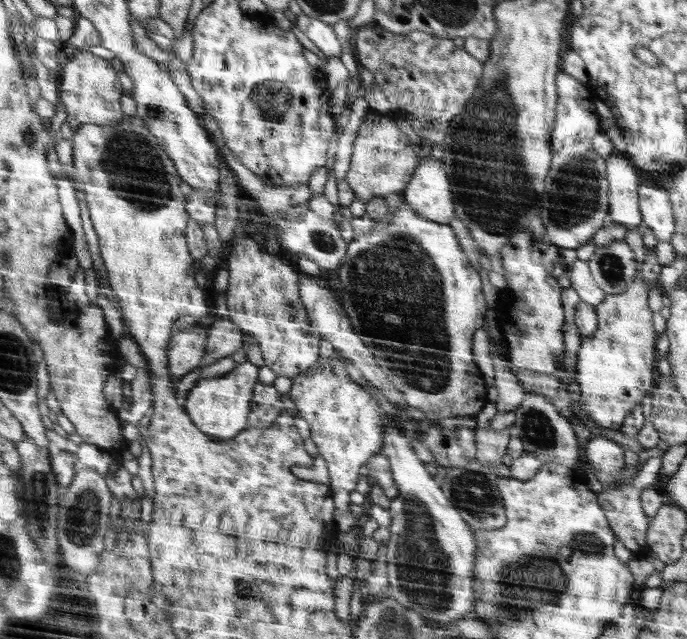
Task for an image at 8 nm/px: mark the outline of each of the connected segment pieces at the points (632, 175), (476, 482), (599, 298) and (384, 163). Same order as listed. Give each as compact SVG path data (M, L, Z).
M607 162L609 218L611 224L637 228L643 221L639 209L639 186L636 168L630 162Z
M452 467L448 468L440 488L444 492L448 502L468 523L468 526L473 530L496 530L502 528L507 523L507 516L505 514L505 506L499 488L496 486L496 479L499 474L494 471L494 485L491 485L490 470L482 470L482 473L471 472L465 467Z
M577 259L567 268L571 287L576 290L576 294L578 294L581 301L595 308L607 297L608 294L604 292L593 279L586 261Z
M375 109L365 116L359 126L357 137L353 142L351 163L346 173L346 182L354 191L355 198L364 202L374 197L390 196L392 193L401 193L418 166L417 151L410 148L408 136L384 114Z

